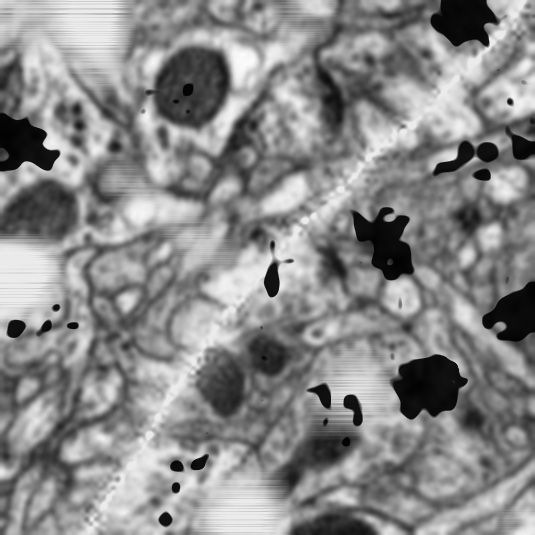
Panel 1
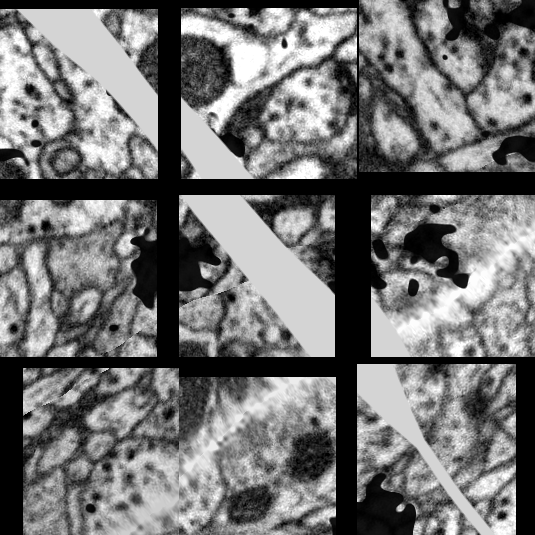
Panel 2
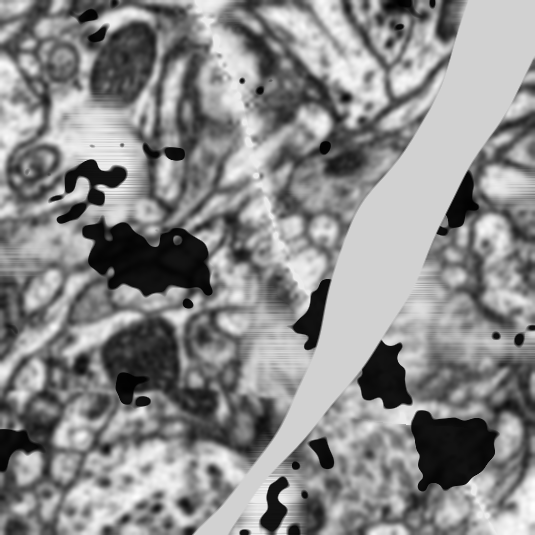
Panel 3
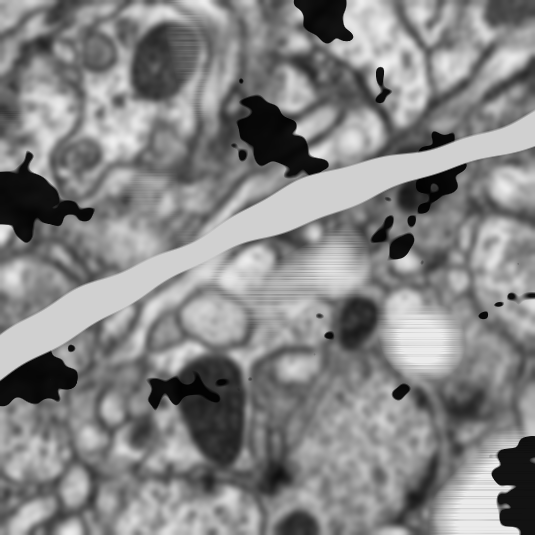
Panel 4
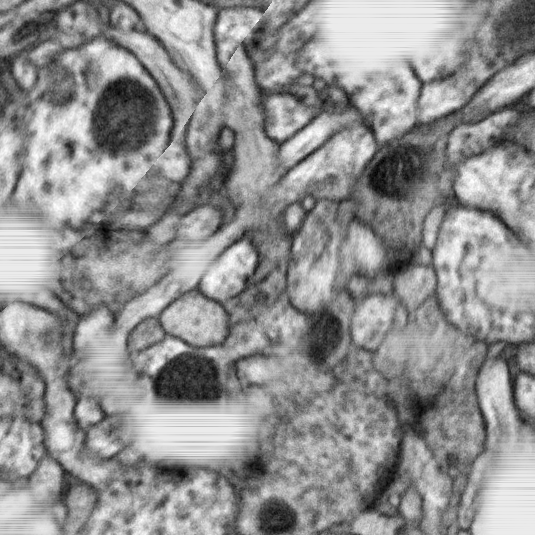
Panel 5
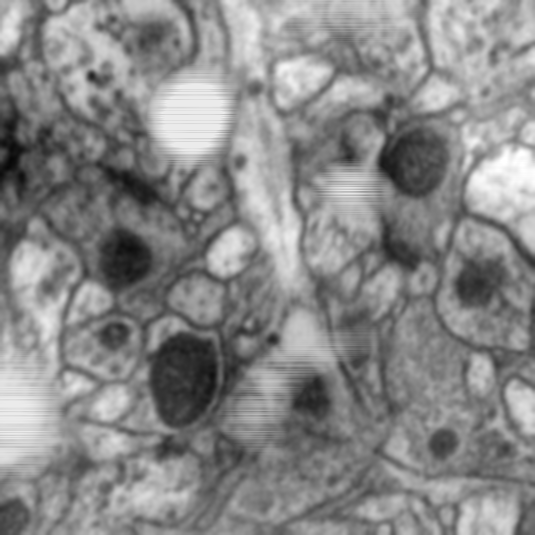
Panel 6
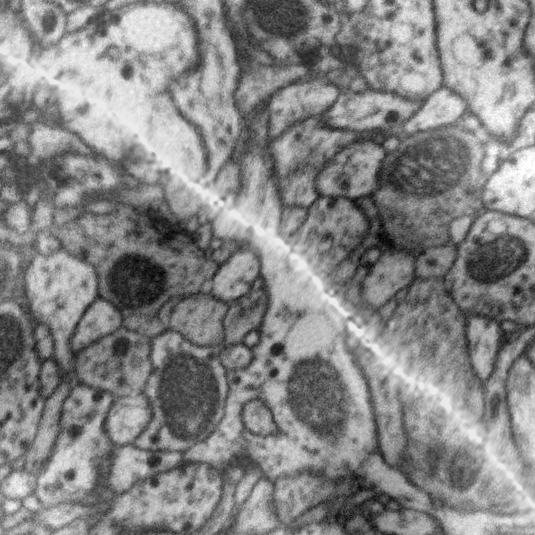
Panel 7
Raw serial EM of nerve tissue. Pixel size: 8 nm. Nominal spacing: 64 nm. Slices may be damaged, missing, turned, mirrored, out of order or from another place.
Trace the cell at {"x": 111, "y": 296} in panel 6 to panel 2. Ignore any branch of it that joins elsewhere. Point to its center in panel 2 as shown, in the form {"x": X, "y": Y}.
{"x": 82, "y": 308}

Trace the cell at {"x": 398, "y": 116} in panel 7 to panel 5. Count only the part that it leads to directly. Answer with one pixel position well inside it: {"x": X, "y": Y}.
{"x": 325, "y": 125}

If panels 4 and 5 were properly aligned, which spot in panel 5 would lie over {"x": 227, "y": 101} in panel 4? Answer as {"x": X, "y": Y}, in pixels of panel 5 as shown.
{"x": 218, "y": 139}

